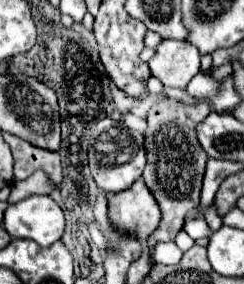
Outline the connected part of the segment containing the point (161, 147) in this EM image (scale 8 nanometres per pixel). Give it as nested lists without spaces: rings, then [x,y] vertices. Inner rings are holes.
[[[169,98],[159,100],[149,112],[147,134],[145,134],[147,166],[143,172],[143,180],[151,188],[153,196],[157,198],[157,202],[161,206],[161,212],[163,212],[163,220],[159,224],[159,228],[147,240],[151,266],[155,266],[155,260],[153,260],[155,246],[159,242],[175,240],[177,232],[183,228],[185,214],[199,204],[201,180],[205,174],[207,154],[205,154],[205,150],[201,150],[201,144],[197,142],[195,126],[199,122],[203,122],[209,116],[209,112],[211,112],[209,102],[199,100],[197,106],[189,106],[189,104],[169,100]]]

